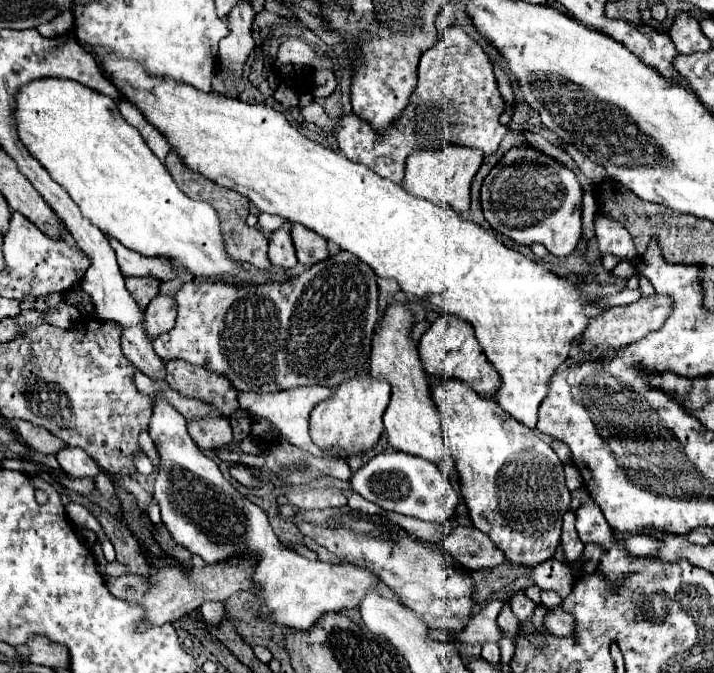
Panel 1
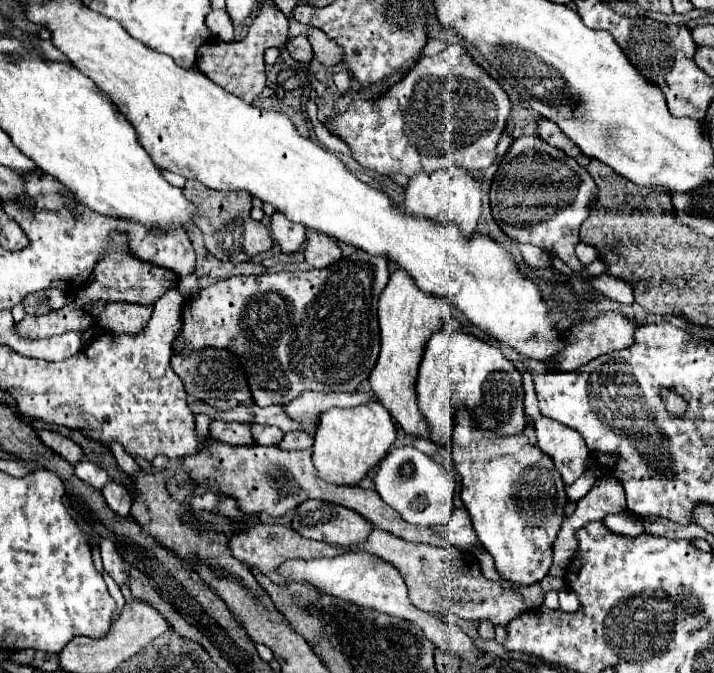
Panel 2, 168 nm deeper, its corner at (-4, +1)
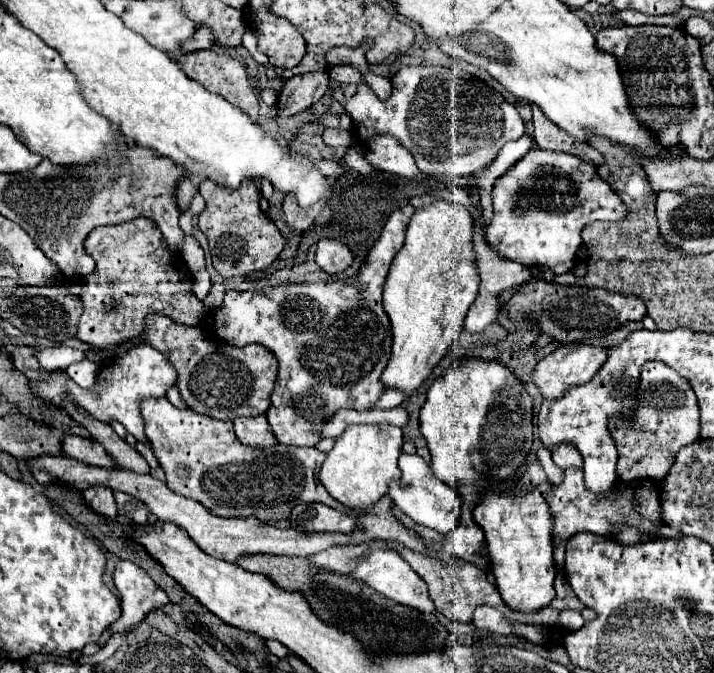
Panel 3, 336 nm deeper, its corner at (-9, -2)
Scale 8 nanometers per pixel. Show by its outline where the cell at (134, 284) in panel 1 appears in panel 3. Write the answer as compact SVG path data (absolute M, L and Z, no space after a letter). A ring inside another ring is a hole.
M147 217L131 219L127 223L119 225L105 225L97 227L87 239L85 239L85 251L95 259L95 271L83 279L83 292L80 299L83 301L83 315L79 319L79 331L77 337L97 349L107 349L107 347L119 347L133 337L139 337L145 327L147 315L165 315L173 319L175 323L189 323L197 325L199 319L205 313L203 303L195 297L193 293L193 279L191 271L187 269L181 253L171 251L163 243L161 231L155 227L155 221Z

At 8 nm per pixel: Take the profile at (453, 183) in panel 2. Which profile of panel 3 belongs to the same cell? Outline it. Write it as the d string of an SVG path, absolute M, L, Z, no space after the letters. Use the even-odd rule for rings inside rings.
M441 199L417 209L405 245L393 259L383 289L383 307L393 325L393 353L381 379L387 387L405 391L407 397L419 389L453 339L459 337L467 309L479 293L471 239L473 217L469 211L459 203Z

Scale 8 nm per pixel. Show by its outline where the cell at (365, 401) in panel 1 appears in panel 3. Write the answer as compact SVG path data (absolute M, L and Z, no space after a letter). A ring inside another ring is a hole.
M353 425L327 453L327 459L319 471L319 481L327 493L341 501L347 511L363 511L387 495L387 483L399 479L397 459L401 455L403 433L391 425Z

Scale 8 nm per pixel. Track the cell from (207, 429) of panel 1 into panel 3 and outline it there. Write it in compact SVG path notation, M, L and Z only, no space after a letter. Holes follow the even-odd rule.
M257 415L257 417L237 417L233 421L235 425L235 435L243 445L251 445L251 447L269 447L275 445L277 439L267 423L265 415Z

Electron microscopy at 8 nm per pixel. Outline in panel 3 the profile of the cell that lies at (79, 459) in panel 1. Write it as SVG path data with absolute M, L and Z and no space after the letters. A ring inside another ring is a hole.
M91 487L83 493L83 501L85 505L89 505L89 509L93 509L95 513L107 515L109 519L117 517L117 507L115 507L115 499L113 493L107 487Z

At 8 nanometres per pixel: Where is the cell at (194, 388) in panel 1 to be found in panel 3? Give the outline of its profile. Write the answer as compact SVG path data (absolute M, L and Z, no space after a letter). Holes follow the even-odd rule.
M149 315L143 337L147 344L169 357L177 371L177 389L185 405L201 415L215 419L255 417L271 405L271 391L277 379L277 359L263 345L233 347L213 341L199 327L179 325L163 315Z

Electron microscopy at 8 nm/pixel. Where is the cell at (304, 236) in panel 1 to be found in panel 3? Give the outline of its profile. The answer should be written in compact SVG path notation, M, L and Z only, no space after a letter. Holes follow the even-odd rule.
M321 239L317 243L317 253L315 253L315 261L317 265L329 273L343 273L347 267L351 267L353 263L353 253L351 249L339 241L339 239Z

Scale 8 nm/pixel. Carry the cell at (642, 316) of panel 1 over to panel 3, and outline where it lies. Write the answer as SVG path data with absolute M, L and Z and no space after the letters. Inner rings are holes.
M565 345L555 349L535 365L531 373L531 381L537 385L543 399L555 401L561 399L561 395L565 395L569 387L579 387L589 383L593 375L599 371L599 367L605 363L605 359L607 359L607 349L597 349L589 345Z

